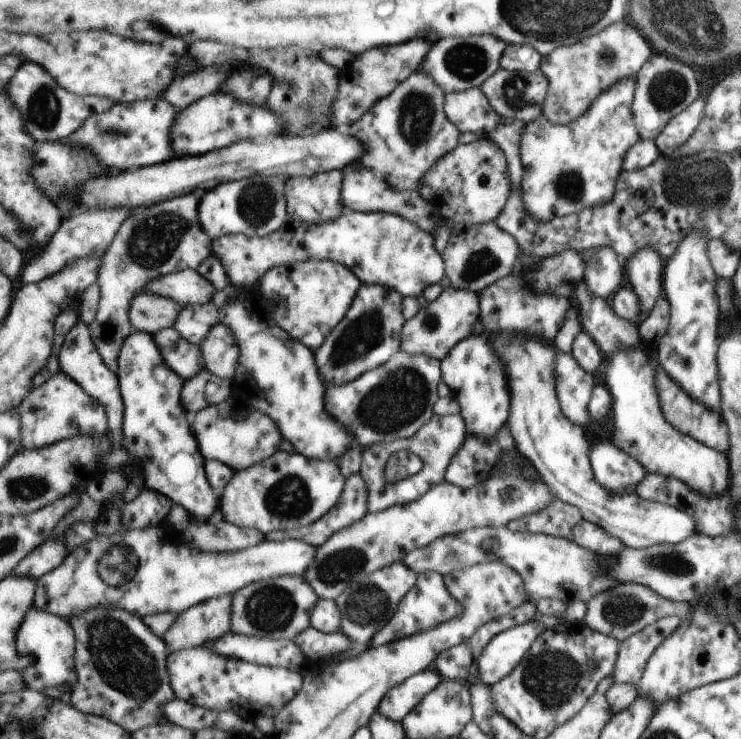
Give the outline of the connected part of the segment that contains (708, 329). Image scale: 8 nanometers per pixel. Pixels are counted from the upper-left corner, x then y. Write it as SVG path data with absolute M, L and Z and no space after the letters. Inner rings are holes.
M692 232L681 240L680 248L666 261L666 298L670 302L670 326L660 344L660 364L674 384L678 384L692 400L720 412L720 386L716 352L718 352L718 304L714 290L718 276L710 264L709 241L702 232Z

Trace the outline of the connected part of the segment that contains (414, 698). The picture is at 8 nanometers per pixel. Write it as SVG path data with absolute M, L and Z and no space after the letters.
M436 670L424 671L408 678L401 685L390 689L378 707L377 713L384 718L401 722L401 720L420 704L420 701L432 692L441 680Z

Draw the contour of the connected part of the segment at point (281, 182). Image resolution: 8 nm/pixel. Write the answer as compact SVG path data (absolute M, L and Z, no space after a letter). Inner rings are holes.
M252 177L230 181L205 191L201 197L200 220L210 238L222 238L232 234L263 237L280 230L289 220L286 199L286 177Z

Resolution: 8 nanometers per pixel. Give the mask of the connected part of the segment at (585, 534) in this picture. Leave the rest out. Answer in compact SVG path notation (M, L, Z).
M580 522L571 534L571 539L578 542L578 546L586 546L598 554L616 554L624 548L616 536L610 536L606 530L590 522Z

